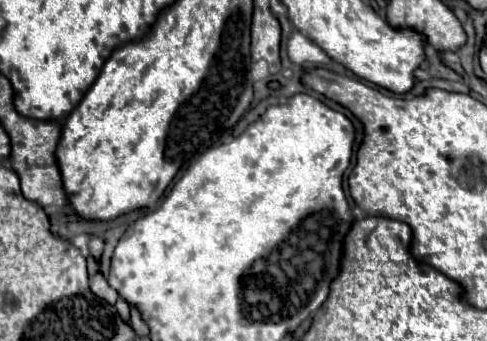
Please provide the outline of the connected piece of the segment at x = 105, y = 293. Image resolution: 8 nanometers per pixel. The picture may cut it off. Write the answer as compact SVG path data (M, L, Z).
M103 273L91 275L91 291L93 291L95 295L103 297L103 299L105 299L107 303L111 303L111 305L115 305L117 297L119 297L119 293L107 283L107 279L103 277Z

